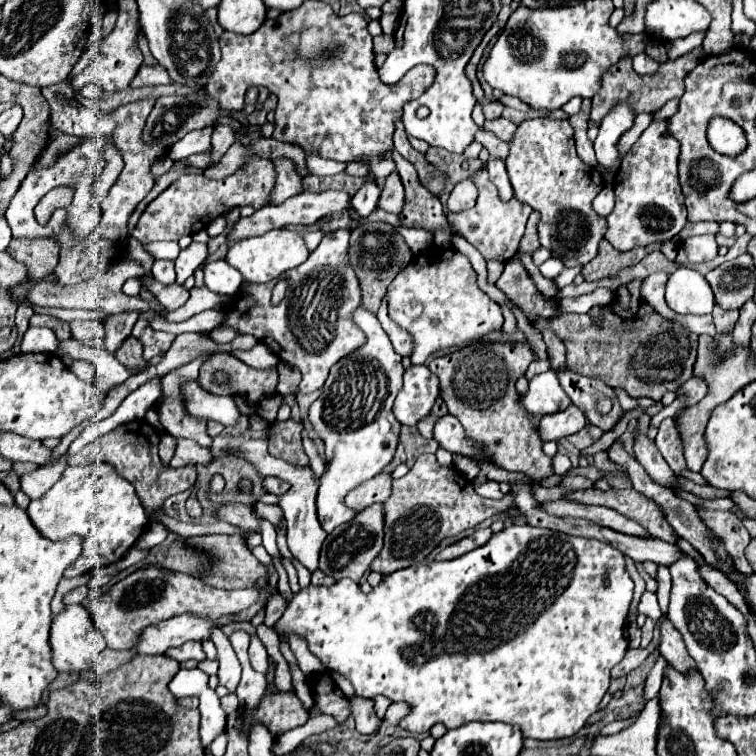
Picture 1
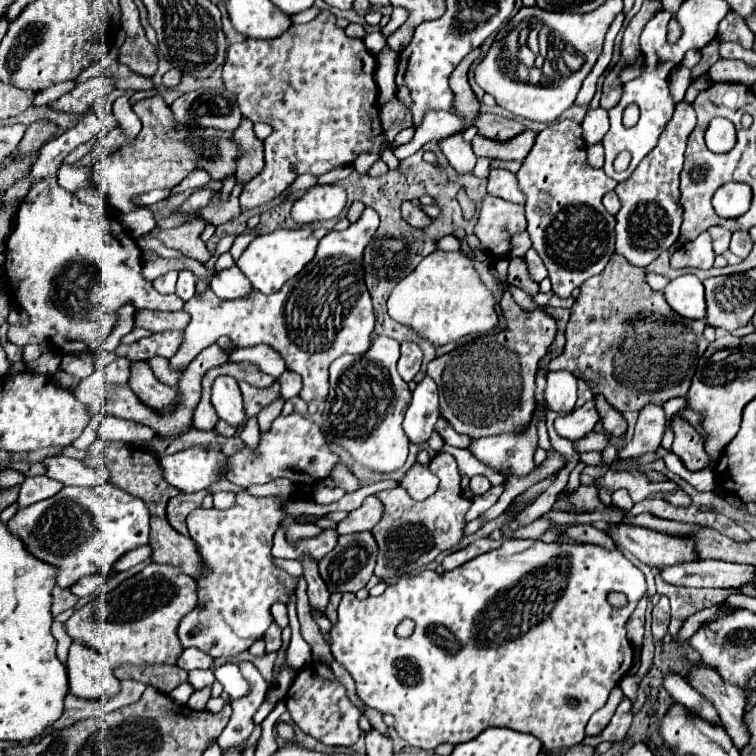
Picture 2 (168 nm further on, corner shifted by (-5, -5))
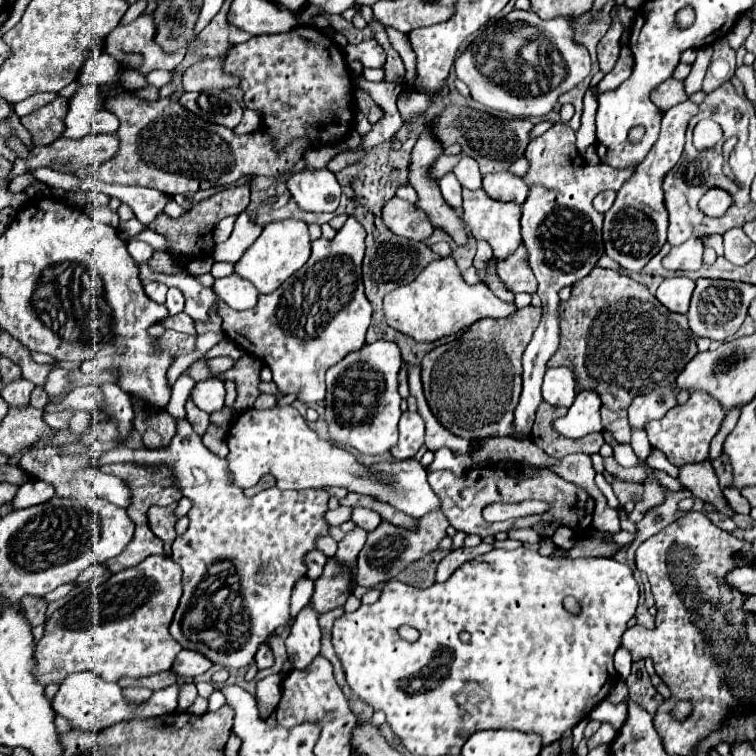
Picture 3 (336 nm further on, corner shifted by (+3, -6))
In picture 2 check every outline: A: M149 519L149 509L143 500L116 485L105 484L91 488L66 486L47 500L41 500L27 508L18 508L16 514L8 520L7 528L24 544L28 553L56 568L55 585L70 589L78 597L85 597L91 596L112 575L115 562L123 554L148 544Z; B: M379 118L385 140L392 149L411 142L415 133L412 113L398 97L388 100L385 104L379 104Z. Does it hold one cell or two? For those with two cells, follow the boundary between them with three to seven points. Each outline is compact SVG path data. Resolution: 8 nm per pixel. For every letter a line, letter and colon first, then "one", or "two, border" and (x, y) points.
A: two, border (105, 578), (99, 573), (84, 575), (68, 588)
B: two, border (412, 127), (403, 128), (388, 142)

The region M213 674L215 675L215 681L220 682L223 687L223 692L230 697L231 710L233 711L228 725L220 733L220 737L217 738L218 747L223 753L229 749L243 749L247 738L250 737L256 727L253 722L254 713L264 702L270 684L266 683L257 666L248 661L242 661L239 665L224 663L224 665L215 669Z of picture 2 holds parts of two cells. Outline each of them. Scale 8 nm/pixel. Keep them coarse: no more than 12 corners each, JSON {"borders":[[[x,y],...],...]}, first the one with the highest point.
{"borders":[[[254,664],[239,670],[249,682],[244,698],[231,701],[232,716],[217,738],[223,753],[243,749],[256,727],[254,713],[270,686]],[[224,663],[215,669],[230,702],[249,694],[249,682],[236,663]]]}

